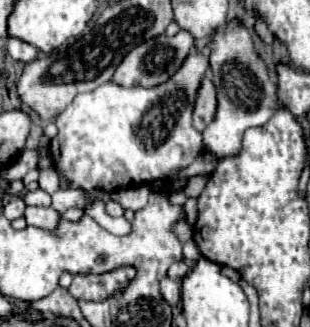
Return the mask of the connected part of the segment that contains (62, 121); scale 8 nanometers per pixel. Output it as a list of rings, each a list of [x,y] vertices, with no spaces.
[[[191,53],[185,59],[185,65],[181,65],[181,69],[157,89],[145,89],[139,85],[127,89],[111,81],[95,91],[79,93],[55,119],[59,133],[49,143],[53,163],[61,171],[61,189],[101,189],[113,193],[121,187],[165,179],[171,171],[189,167],[201,153],[201,133],[193,129],[191,113],[199,81],[207,69],[207,57],[203,53]]]

